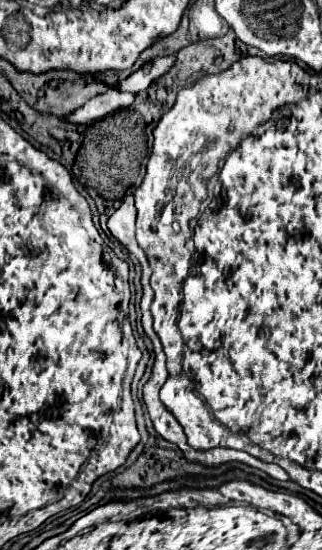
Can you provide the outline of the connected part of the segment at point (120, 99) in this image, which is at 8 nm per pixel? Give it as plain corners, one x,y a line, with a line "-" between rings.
109,88
105,94
91,98
85,106
81,106
79,110
65,116
65,120
71,124
77,124
77,126
79,124
91,124
91,122
95,122
95,120
99,120
99,118
103,118
103,116
107,116
119,108
131,106
133,100
135,100
135,94
127,94
127,92
119,94
119,90

